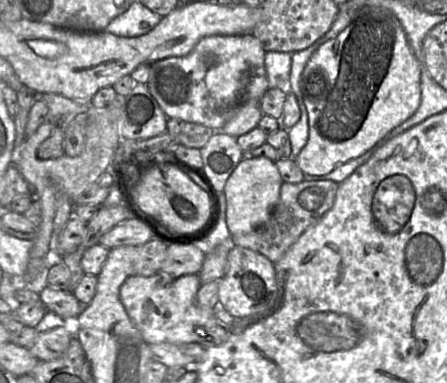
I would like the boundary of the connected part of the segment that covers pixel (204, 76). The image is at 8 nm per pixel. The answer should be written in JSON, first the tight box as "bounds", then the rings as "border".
{"bounds":[146,34,269,131],"border":[[[253,34],[207,36],[199,40],[186,56],[152,63],[146,85],[167,118],[201,124],[214,131],[221,130],[241,105],[249,100],[261,100],[269,89],[265,53],[261,42]]]}

